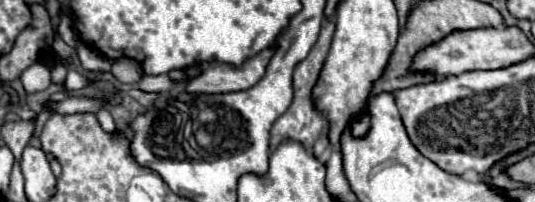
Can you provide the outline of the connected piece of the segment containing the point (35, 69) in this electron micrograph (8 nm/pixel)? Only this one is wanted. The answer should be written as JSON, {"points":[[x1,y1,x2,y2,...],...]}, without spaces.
{"points":[[34,63,20,75,20,79,28,93,42,91,50,85,50,67,44,63]]}

